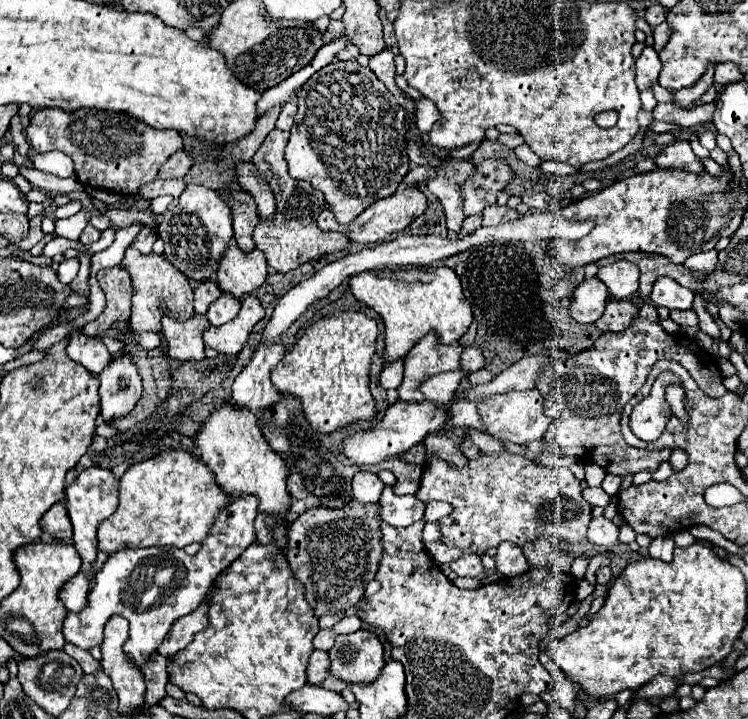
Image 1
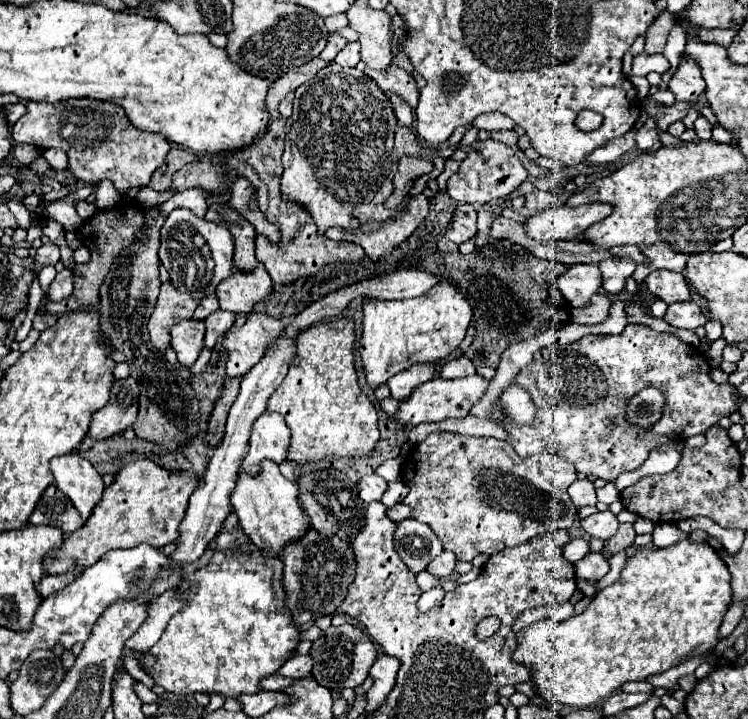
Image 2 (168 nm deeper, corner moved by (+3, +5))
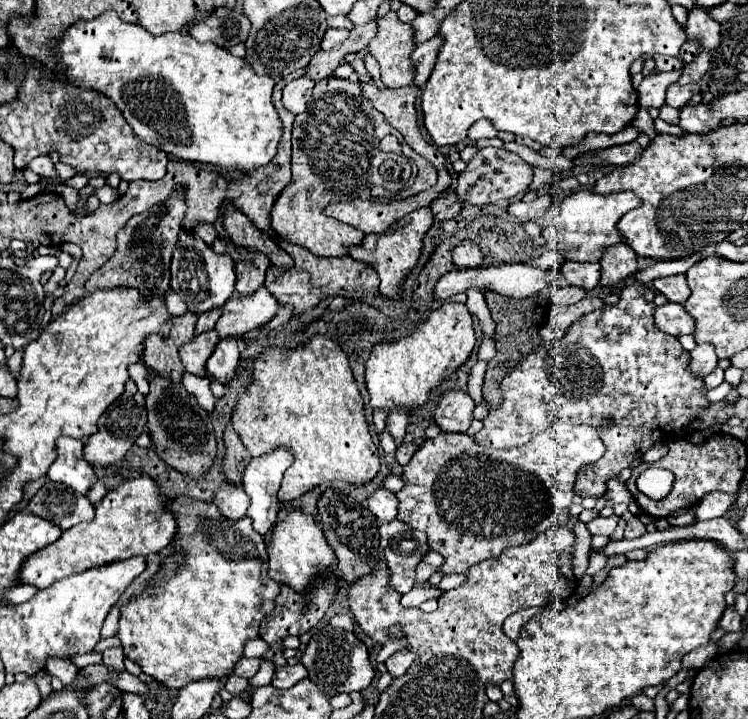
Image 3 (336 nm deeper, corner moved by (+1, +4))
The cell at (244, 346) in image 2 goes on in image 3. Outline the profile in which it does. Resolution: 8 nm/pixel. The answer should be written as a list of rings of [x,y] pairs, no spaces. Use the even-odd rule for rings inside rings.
[[[314,335],[308,343],[302,343],[294,349],[275,348],[258,357],[252,363],[250,383],[232,411],[232,423],[242,443],[254,457],[264,455],[278,445],[292,449],[294,463],[284,473],[284,485],[278,493],[278,499],[282,503],[290,503],[314,485],[330,479],[340,479],[356,485],[366,483],[374,479],[380,467],[378,447],[374,445],[368,431],[364,401],[356,387],[348,355],[342,351],[340,343],[328,335]]]

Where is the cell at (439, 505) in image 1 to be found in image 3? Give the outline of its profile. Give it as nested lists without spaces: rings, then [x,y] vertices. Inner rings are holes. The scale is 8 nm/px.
[[[398,519],[388,521],[380,525],[380,545],[388,561],[390,585],[398,593],[408,593],[416,585],[416,565],[430,551],[426,533]]]

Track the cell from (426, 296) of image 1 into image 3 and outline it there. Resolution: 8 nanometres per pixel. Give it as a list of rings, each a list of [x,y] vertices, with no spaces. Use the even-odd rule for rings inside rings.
[[[442,303],[440,309],[430,311],[422,327],[418,327],[410,337],[400,337],[392,343],[376,343],[366,361],[366,387],[370,393],[372,409],[384,407],[390,411],[396,405],[400,407],[404,405],[408,407],[408,411],[412,411],[420,407],[422,403],[426,403],[432,387],[440,385],[450,373],[454,373],[462,363],[466,363],[474,345],[476,345],[476,333],[472,329],[472,315],[464,303]]]

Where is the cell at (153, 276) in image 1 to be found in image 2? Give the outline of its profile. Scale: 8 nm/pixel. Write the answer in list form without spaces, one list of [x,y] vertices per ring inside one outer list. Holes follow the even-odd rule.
[[[170,282],[162,284],[156,310],[148,322],[148,334],[154,348],[164,354],[170,346],[170,328],[182,320],[190,320],[194,310],[196,302],[192,296],[178,292]]]

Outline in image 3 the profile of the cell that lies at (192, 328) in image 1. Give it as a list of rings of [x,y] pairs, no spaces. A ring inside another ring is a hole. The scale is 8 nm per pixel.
[[[214,329],[208,333],[198,333],[196,337],[192,337],[192,341],[184,343],[180,347],[184,369],[192,375],[204,375],[206,359],[212,355],[216,343],[218,343],[218,333]]]

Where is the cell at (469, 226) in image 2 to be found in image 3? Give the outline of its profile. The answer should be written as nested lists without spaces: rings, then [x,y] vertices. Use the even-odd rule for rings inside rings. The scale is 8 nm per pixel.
[[[464,239],[452,249],[452,261],[456,269],[472,269],[482,265],[482,253],[474,239]]]

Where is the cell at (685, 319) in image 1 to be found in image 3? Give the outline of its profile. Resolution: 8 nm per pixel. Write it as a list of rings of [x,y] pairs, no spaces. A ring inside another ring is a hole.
[[[666,303],[664,307],[658,307],[654,313],[658,329],[662,329],[668,335],[680,337],[680,335],[692,335],[692,329],[696,321],[684,313],[684,305],[678,303]]]

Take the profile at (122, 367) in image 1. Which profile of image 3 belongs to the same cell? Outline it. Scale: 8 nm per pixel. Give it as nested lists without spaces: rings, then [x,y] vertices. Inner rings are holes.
[[[134,393],[134,395],[120,395],[106,411],[104,411],[104,419],[98,423],[98,433],[92,435],[86,441],[84,447],[84,459],[90,465],[110,465],[120,461],[126,451],[134,445],[136,435],[140,435],[146,427],[146,407],[144,407],[144,395],[142,393]]]

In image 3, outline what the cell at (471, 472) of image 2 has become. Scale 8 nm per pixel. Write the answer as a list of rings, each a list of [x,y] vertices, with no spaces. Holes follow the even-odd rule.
[[[552,425],[530,443],[504,451],[476,445],[466,433],[438,433],[434,439],[426,439],[414,457],[404,467],[404,487],[396,493],[398,497],[398,519],[420,529],[428,535],[432,551],[444,557],[442,573],[466,573],[472,565],[496,557],[502,549],[514,545],[526,545],[536,539],[544,529],[566,525],[570,521],[568,507],[574,497],[576,469],[590,459],[600,459],[604,445],[598,429],[580,425]]]

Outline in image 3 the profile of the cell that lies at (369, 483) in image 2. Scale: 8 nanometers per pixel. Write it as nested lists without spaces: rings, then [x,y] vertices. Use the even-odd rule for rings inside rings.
[[[386,487],[376,489],[370,497],[368,497],[368,509],[378,517],[380,523],[384,521],[392,521],[396,517],[396,507],[398,507],[398,499],[392,491],[388,491]]]

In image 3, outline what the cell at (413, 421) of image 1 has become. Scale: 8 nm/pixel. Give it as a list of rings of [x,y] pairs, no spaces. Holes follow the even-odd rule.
[[[446,389],[436,401],[436,409],[432,417],[442,431],[450,433],[466,433],[470,421],[474,419],[474,401],[466,391]]]

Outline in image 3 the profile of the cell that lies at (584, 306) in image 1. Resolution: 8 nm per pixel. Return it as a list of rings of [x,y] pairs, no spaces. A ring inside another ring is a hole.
[[[566,261],[562,265],[562,275],[568,285],[580,287],[584,291],[594,291],[600,283],[600,263]]]

